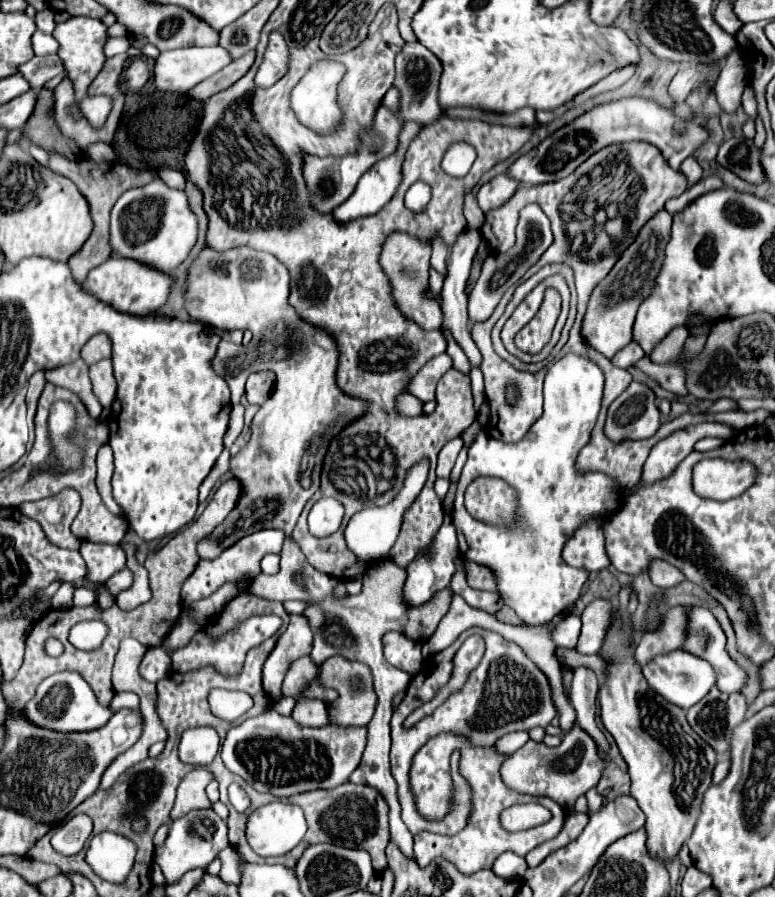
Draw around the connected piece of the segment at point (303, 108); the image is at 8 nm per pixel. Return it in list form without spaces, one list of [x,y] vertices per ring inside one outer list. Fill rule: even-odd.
[[[324,58],[324,60],[318,60],[316,64],[312,64],[312,68],[294,86],[294,90],[290,94],[290,106],[302,124],[306,124],[318,132],[332,132],[340,124],[342,112],[336,104],[336,88],[340,84],[342,76],[344,76],[344,64],[340,64],[340,62]]]

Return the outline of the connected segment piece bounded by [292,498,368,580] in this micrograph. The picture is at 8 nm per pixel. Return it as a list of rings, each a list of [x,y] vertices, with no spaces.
[[[310,498],[303,508],[298,524],[292,532],[292,538],[296,540],[296,544],[300,546],[300,550],[304,552],[306,560],[322,572],[328,572],[330,576],[336,576],[338,580],[350,580],[352,576],[360,576],[360,572],[366,572],[366,562],[358,560],[356,554],[352,550],[346,548],[346,540],[344,540],[344,526],[328,538],[316,540],[308,529],[306,524],[306,516],[308,516],[314,500]]]

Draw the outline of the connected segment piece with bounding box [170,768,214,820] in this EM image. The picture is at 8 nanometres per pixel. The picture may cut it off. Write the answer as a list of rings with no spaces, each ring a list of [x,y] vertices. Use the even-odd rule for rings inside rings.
[[[206,768],[192,770],[178,786],[178,798],[172,808],[170,818],[178,820],[178,818],[186,816],[188,810],[192,812],[198,808],[210,808],[212,804],[204,792],[204,788],[210,784],[210,780],[214,780],[214,776]]]

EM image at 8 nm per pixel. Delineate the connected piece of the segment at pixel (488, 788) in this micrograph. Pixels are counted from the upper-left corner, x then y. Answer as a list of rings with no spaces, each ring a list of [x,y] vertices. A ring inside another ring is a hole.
[[[460,736],[460,752],[462,752],[462,760],[460,760],[462,774],[472,784],[472,790],[474,790],[474,816],[470,816],[470,824],[462,832],[458,832],[456,836],[438,836],[438,834],[430,834],[430,832],[420,832],[414,838],[414,856],[416,856],[416,862],[420,868],[426,868],[436,858],[442,858],[442,860],[452,862],[462,874],[490,870],[494,860],[502,852],[510,850],[518,856],[526,856],[536,846],[556,838],[558,832],[562,832],[564,808],[558,802],[554,802],[552,798],[546,798],[546,796],[530,796],[530,794],[514,792],[512,788],[508,788],[504,784],[504,780],[500,776],[500,766],[504,764],[506,758],[510,758],[508,754],[498,752],[494,744],[492,746],[476,746],[466,736]],[[526,802],[538,802],[538,804],[546,806],[552,812],[552,818],[546,824],[524,830],[524,832],[502,830],[502,824],[500,824],[502,810],[506,810],[514,804],[526,804]]]

